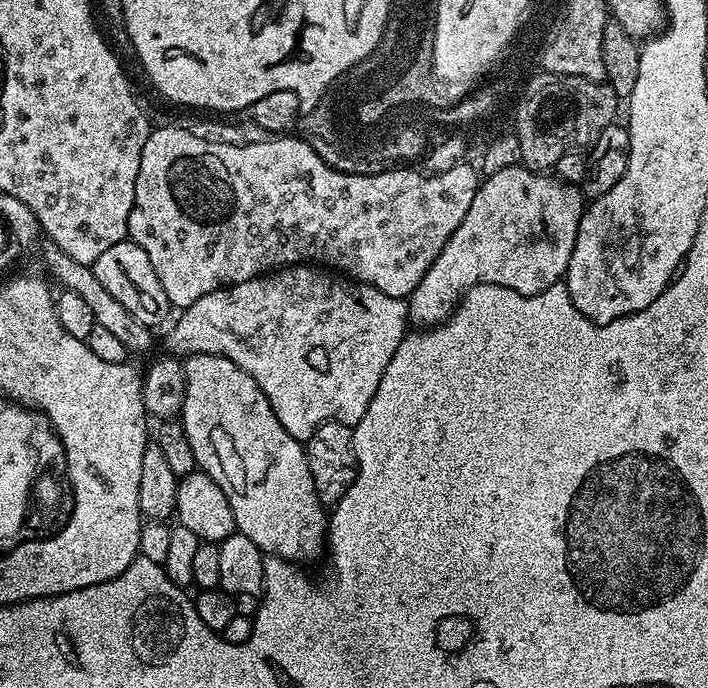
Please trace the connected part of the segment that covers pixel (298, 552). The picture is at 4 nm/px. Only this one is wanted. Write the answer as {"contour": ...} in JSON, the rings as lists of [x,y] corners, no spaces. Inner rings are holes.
{"contour":[[[188,356],[183,361],[182,371],[184,404],[180,407],[179,419],[186,430],[186,438],[190,438],[190,450],[194,450],[197,469],[214,478],[230,501],[236,531],[246,534],[246,538],[268,556],[305,562],[314,559],[319,552],[321,555],[326,548],[328,516],[314,490],[314,478],[310,478],[305,445],[289,434],[282,422],[278,422],[278,414],[274,414],[258,382],[225,356]]]}

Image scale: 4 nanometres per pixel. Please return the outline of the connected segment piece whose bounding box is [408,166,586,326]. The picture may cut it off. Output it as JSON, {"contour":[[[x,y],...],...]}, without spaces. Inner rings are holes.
{"contour":[[[517,166],[485,175],[474,194],[474,202],[470,202],[470,210],[466,210],[466,218],[462,218],[458,230],[450,234],[446,246],[413,290],[408,300],[409,321],[416,326],[444,323],[456,311],[460,297],[476,284],[497,284],[518,290],[523,296],[533,296],[561,283],[568,270],[585,207],[586,197],[577,185],[566,184],[555,175],[540,170]]]}

